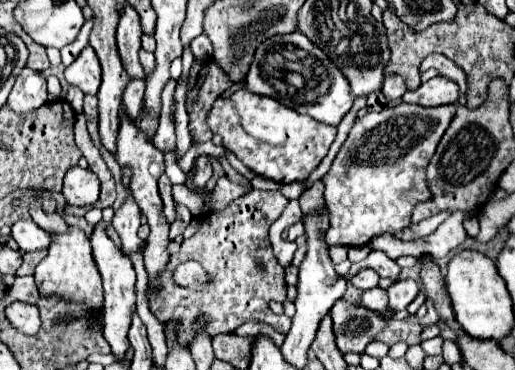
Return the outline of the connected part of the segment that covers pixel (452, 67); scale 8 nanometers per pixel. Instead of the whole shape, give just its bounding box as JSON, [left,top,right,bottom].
[420,53,467,95]

